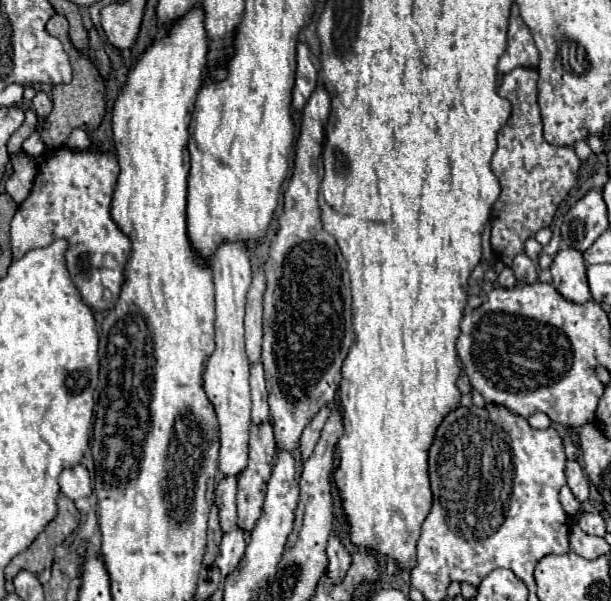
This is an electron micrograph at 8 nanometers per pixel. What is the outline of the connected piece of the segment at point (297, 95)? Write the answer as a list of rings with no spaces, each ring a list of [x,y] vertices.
[[[304,42],[298,44],[296,52],[298,52],[298,70],[296,70],[296,86],[294,86],[294,94],[292,94],[292,110],[300,112],[316,88],[318,72],[314,68],[314,64],[310,62],[310,50]]]

